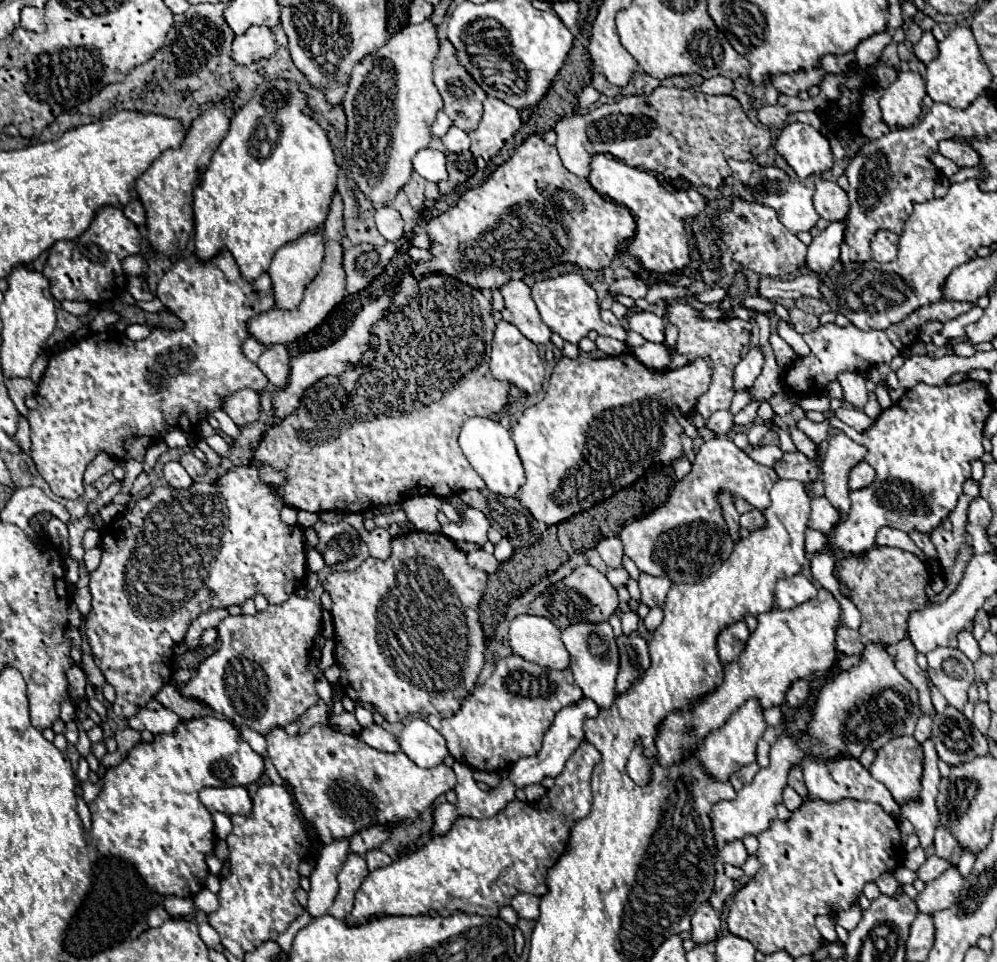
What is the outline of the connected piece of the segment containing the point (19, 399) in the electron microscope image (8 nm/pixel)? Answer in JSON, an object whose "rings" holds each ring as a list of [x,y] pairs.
{"rings":[[[10,377],[10,379],[6,379],[6,385],[8,385],[10,399],[14,401],[16,409],[26,417],[28,415],[28,407],[24,405],[24,399],[28,395],[34,395],[34,391],[36,391],[34,381],[30,377]]]}

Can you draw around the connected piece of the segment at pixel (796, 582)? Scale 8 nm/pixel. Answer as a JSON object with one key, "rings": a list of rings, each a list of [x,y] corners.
{"rings":[[[798,573],[794,577],[786,577],[776,583],[774,603],[776,607],[782,607],[782,609],[794,609],[796,605],[812,599],[816,593],[818,591],[812,585],[812,581],[808,581],[802,573]]]}

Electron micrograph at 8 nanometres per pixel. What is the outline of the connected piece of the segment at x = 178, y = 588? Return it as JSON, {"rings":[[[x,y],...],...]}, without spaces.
{"rings":[[[250,459],[248,465],[238,465],[228,469],[222,477],[218,477],[216,483],[194,483],[190,489],[186,489],[186,495],[174,487],[154,487],[148,497],[142,497],[134,503],[132,509],[116,517],[110,525],[106,525],[100,533],[100,547],[102,547],[102,563],[100,567],[90,575],[90,593],[92,593],[92,611],[86,621],[86,637],[90,641],[94,661],[100,667],[106,681],[116,689],[116,701],[112,703],[112,711],[124,719],[130,719],[140,707],[144,707],[172,677],[172,651],[174,643],[184,641],[184,635],[188,631],[188,625],[198,615],[212,611],[212,609],[226,609],[232,605],[244,605],[244,601],[254,599],[254,595],[264,595],[270,605],[284,603],[304,581],[308,567],[306,567],[306,537],[304,529],[300,525],[286,525],[280,519],[280,509],[284,507],[284,501],[274,493],[274,489],[260,479],[260,467],[262,463],[258,459]]]}

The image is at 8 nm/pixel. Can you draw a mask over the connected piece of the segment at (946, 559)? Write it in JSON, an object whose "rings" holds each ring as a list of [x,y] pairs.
{"rings":[[[970,477],[970,479],[964,481],[964,489],[962,489],[962,495],[960,495],[960,499],[958,499],[956,509],[930,533],[930,539],[932,539],[934,547],[936,547],[938,563],[940,563],[940,569],[944,572],[946,583],[944,590],[934,595],[930,605],[937,605],[946,601],[962,580],[964,567],[966,567],[966,563],[968,563],[970,557],[972,557],[972,547],[970,547],[970,541],[968,541],[968,537],[966,537],[964,527],[966,527],[966,507],[968,507],[968,503],[970,503],[970,499],[974,499],[974,495],[978,495],[978,481],[974,481],[974,479]]]}

